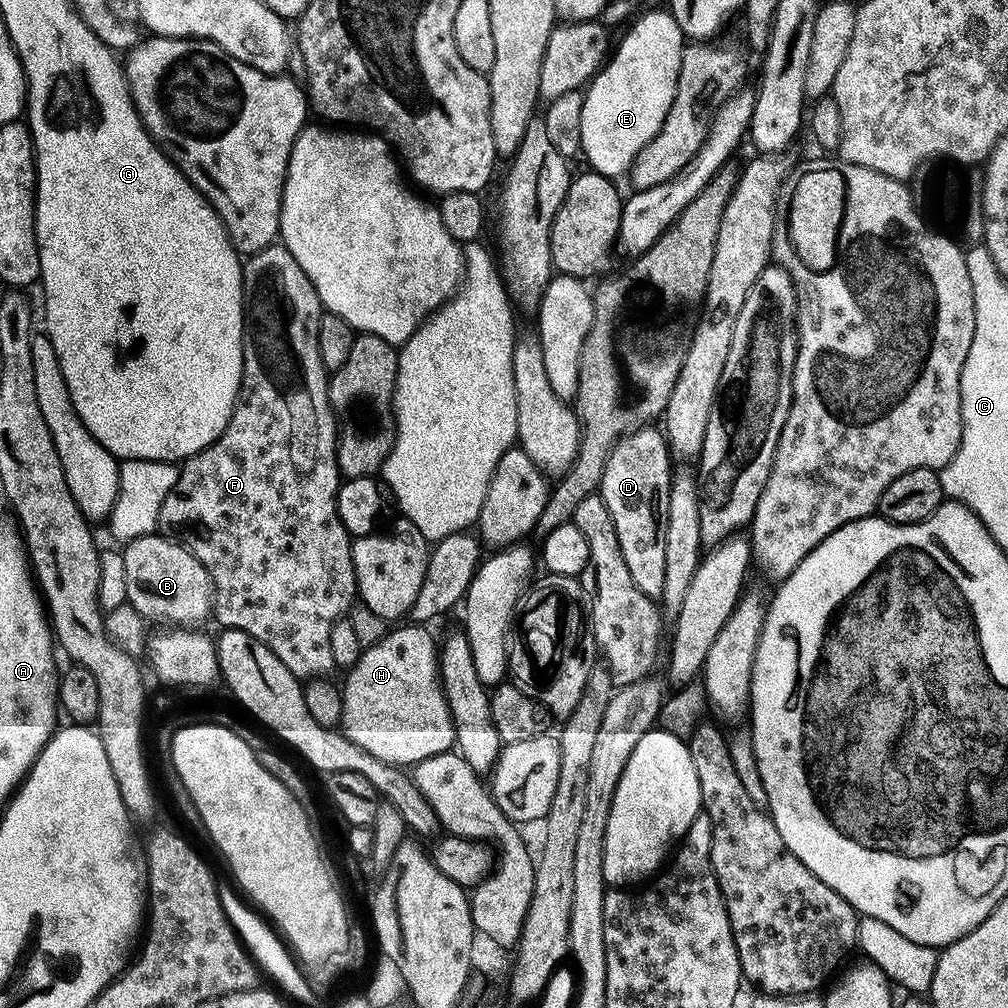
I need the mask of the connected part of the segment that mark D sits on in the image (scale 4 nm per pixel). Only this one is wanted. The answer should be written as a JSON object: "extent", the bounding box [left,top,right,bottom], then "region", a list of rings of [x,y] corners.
{"extent":[598,426,674,598],"region":[[[641,426],[621,436],[606,462],[598,494],[614,518],[614,530],[618,530],[618,546],[634,586],[642,594],[660,598],[665,581],[666,532],[668,499],[674,477],[673,457],[663,431],[656,426]]]}

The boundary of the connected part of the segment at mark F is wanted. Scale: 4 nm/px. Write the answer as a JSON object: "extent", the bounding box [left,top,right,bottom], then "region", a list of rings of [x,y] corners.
{"extent":[157,242,357,681],"region":[[[273,242],[261,252],[251,253],[243,261],[244,269],[244,365],[240,379],[240,393],[236,395],[236,405],[230,414],[226,430],[210,446],[187,457],[179,465],[179,476],[174,486],[166,494],[157,516],[158,528],[163,535],[185,546],[190,554],[202,564],[212,580],[211,615],[220,623],[221,629],[237,628],[265,644],[280,659],[282,666],[290,670],[301,681],[324,678],[328,671],[336,668],[334,654],[330,654],[330,630],[335,620],[341,619],[357,599],[356,575],[352,561],[353,537],[348,535],[342,518],[338,518],[336,495],[342,483],[340,467],[336,465],[336,434],[338,425],[336,414],[328,397],[329,369],[322,362],[318,350],[318,322],[322,315],[322,305],[314,282],[298,266],[294,254],[283,243]]]}

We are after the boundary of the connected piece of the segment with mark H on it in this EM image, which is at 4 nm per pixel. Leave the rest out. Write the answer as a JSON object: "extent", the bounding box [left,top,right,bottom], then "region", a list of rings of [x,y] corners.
{"extent":[339,623,456,766],"region":[[[404,623],[396,626],[401,628],[393,627],[374,646],[364,648],[356,665],[347,669],[339,727],[347,740],[374,758],[397,766],[415,766],[455,745],[456,723],[440,680],[437,641],[432,641],[423,623]]]}

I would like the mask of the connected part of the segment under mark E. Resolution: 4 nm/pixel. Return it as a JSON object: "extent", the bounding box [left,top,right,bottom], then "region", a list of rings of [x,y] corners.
{"extent":[580,11,686,178],"region":[[[671,11],[650,12],[625,34],[617,50],[615,47],[611,59],[592,77],[584,92],[580,143],[583,159],[588,159],[587,167],[591,171],[601,172],[609,178],[617,178],[623,172],[625,175],[631,169],[638,150],[642,150],[646,142],[650,142],[660,133],[662,122],[674,102],[685,47],[686,37]]]}

